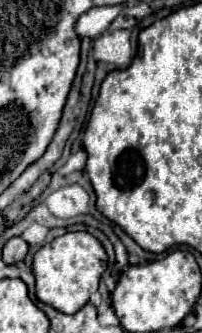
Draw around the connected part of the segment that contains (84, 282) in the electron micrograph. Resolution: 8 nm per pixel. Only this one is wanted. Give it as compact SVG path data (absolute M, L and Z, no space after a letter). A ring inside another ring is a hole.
M69 231L43 245L33 259L33 273L37 279L37 299L55 307L61 313L79 311L99 287L99 279L107 269L105 247L87 231Z

